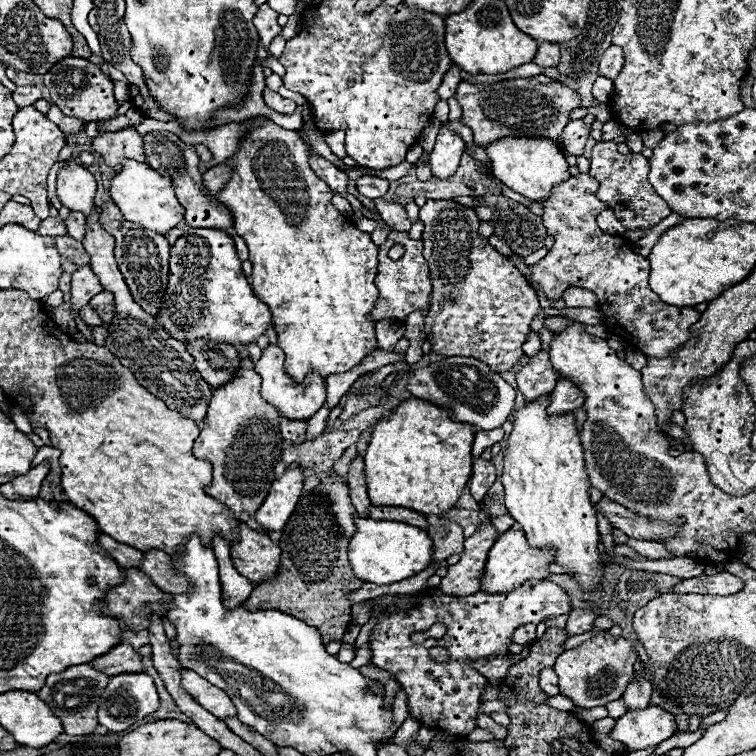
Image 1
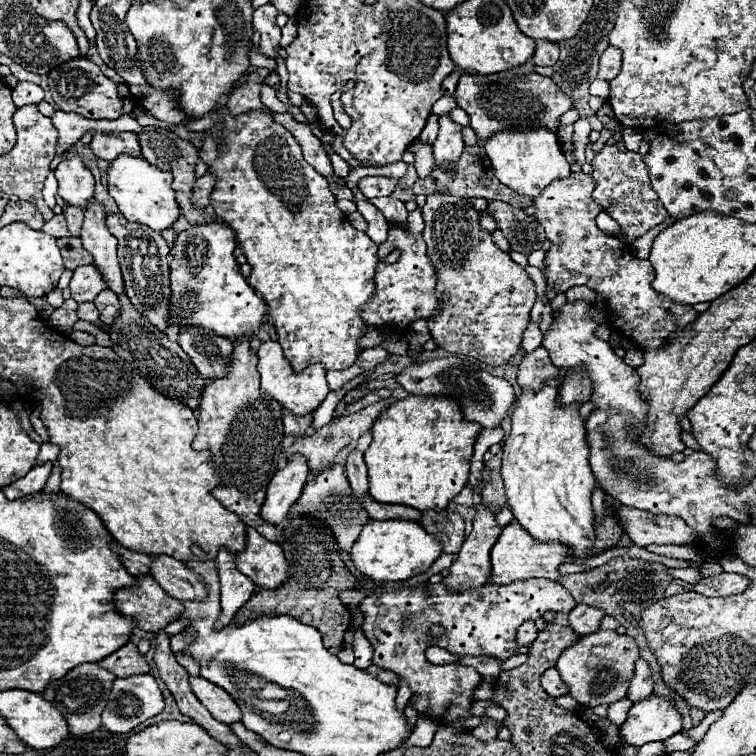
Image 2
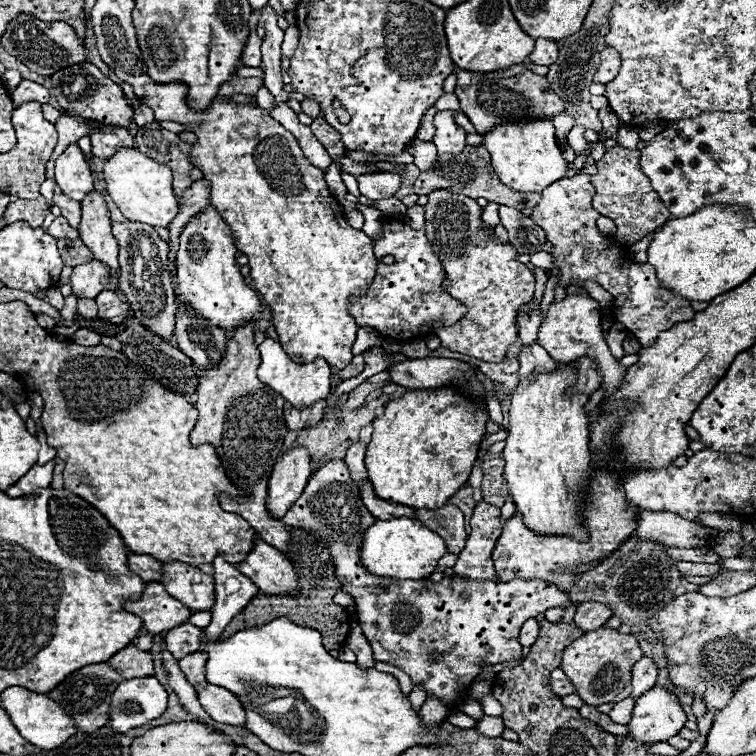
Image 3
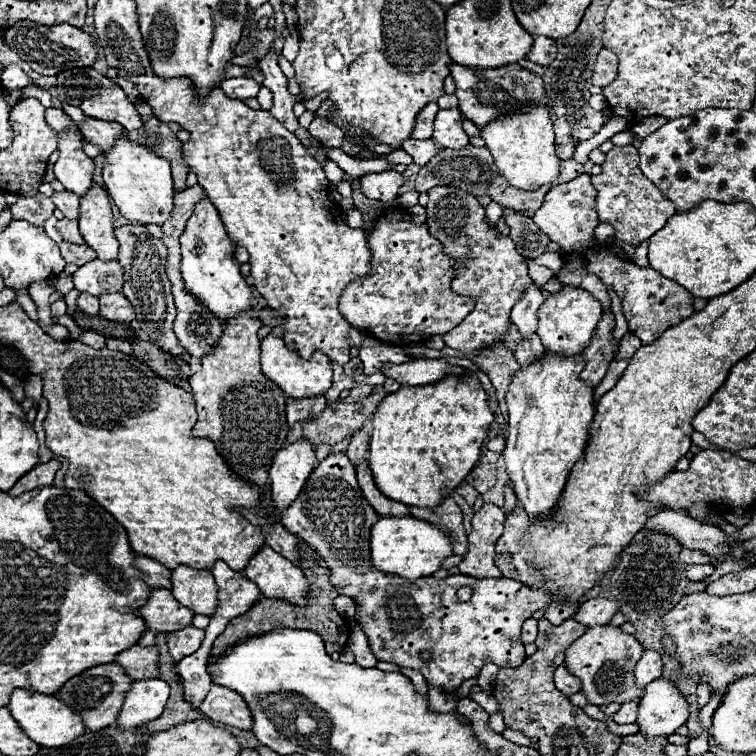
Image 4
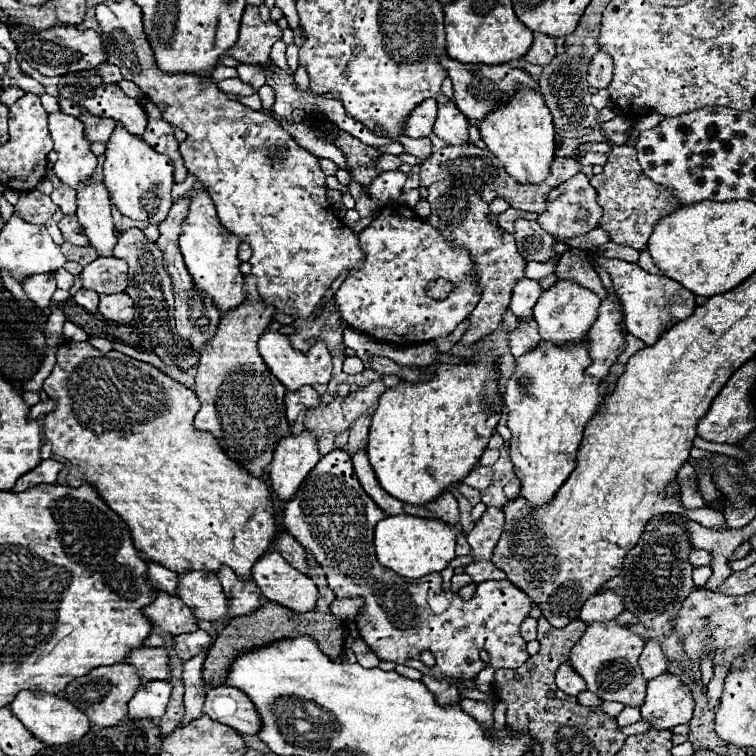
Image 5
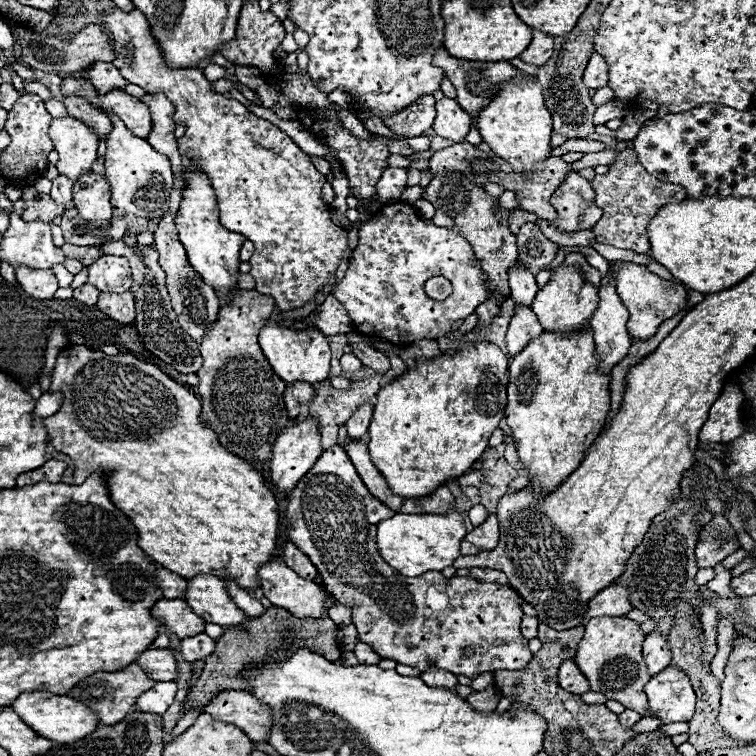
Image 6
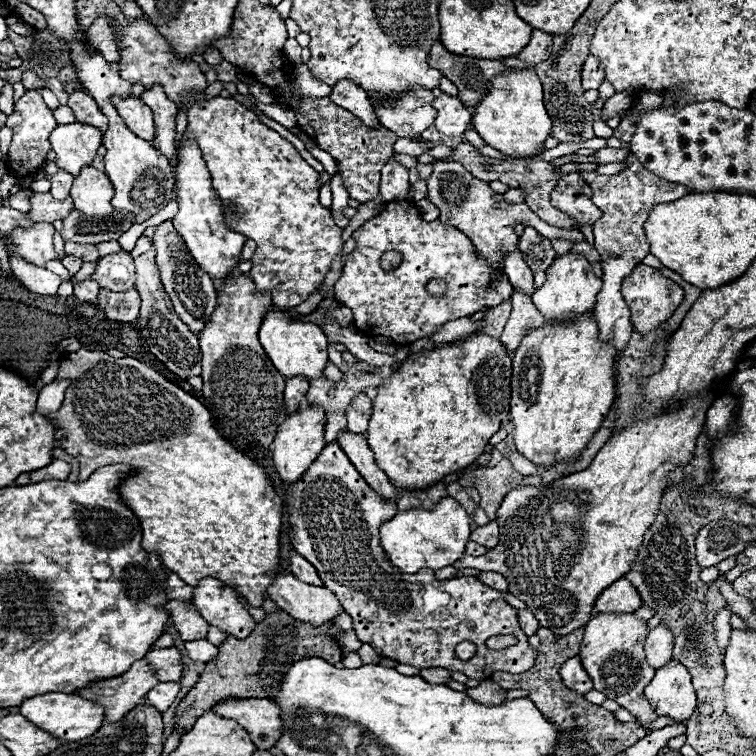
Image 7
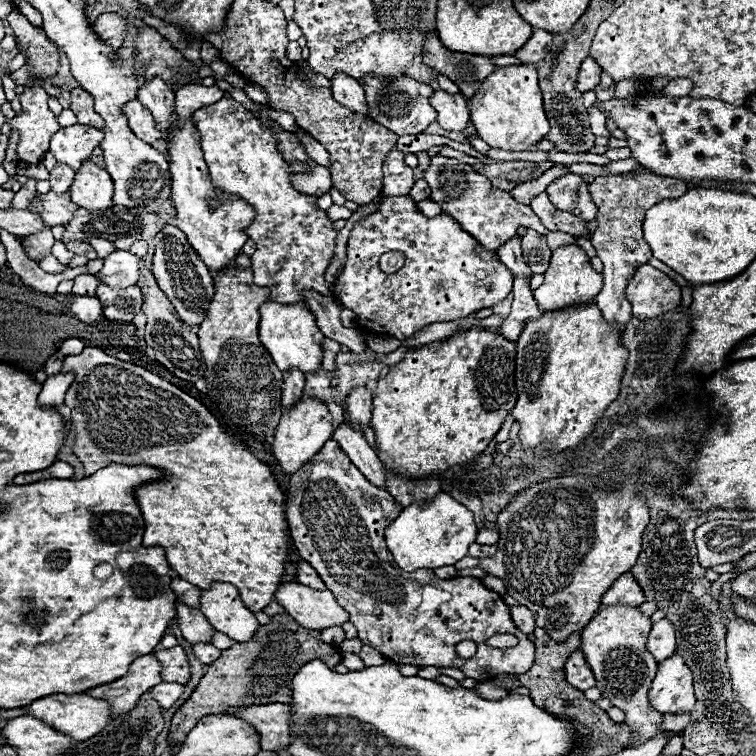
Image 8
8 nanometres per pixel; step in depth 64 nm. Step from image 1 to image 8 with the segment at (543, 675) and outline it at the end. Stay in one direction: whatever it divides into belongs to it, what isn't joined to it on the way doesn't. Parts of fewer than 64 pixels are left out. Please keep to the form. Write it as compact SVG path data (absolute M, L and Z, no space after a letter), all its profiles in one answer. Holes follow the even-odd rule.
M576 650L568 662L566 662L566 680L578 688L578 690L588 690L592 686L596 686L594 682L594 674L586 662L586 656L582 654L582 650Z

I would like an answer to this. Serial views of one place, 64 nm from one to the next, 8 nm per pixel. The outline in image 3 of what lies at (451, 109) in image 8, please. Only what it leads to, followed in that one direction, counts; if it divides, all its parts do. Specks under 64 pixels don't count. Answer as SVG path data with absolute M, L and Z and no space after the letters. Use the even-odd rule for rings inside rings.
M442 110L436 112L434 116L434 126L436 126L436 134L434 134L434 144L438 148L438 154L460 154L466 146L466 132L464 128L460 128L454 120L456 110Z

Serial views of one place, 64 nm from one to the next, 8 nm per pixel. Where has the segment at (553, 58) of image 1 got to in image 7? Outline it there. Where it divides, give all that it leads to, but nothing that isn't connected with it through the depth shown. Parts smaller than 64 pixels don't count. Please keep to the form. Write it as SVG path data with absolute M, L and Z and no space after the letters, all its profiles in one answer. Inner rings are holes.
M534 30L530 42L524 46L524 50L518 54L518 58L524 62L530 62L530 64L540 64L540 62L548 60L550 46L552 46L552 36L542 30Z

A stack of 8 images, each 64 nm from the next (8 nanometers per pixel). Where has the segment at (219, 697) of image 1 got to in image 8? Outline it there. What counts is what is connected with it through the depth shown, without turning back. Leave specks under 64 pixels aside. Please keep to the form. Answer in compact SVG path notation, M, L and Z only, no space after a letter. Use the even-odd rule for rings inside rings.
M266 704L252 706L234 712L234 716L244 718L260 734L262 750L284 750L290 744L290 706L288 704Z

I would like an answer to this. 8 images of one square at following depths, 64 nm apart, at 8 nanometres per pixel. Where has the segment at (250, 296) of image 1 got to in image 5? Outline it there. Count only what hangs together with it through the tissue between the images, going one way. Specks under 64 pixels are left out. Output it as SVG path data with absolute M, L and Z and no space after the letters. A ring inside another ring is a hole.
M196 182L192 188L192 196L190 196L190 204L188 204L188 216L184 218L182 224L182 234L180 234L180 250L184 254L184 262L188 272L192 274L196 286L204 292L208 292L216 304L216 308L220 312L228 312L236 306L240 306L246 300L246 292L242 290L244 286L244 278L242 272L238 270L240 262L238 262L238 246L240 246L240 238L230 234L216 216L216 208L214 202L210 198L210 194L206 192L206 188Z

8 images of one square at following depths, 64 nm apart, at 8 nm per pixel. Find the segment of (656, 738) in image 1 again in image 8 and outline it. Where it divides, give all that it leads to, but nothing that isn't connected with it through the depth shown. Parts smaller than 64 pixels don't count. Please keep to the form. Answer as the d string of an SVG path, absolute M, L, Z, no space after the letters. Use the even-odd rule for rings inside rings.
M672 654L666 658L666 662L658 664L658 672L650 688L650 702L662 714L692 712L696 702L692 690L692 672L680 654Z

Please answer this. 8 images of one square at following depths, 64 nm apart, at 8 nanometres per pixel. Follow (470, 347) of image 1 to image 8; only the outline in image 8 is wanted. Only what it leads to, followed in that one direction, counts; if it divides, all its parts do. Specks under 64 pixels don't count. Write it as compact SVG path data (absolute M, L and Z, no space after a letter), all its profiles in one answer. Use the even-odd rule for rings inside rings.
M440 154L430 158L430 166L424 172L424 180L430 184L432 200L442 206L442 212L450 214L468 234L472 234L490 252L498 250L500 244L512 238L518 226L531 228L542 235L546 234L545 226L530 210L530 206L518 204L510 196L510 192L494 188L488 178L482 178L482 174L474 172L472 166L464 164L462 160L446 158Z

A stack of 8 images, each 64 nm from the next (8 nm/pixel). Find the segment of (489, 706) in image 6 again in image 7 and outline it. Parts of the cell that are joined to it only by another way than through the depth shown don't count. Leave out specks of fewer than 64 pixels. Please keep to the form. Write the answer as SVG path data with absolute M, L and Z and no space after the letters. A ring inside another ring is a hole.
M484 680L480 686L468 688L466 692L470 694L470 698L476 698L476 702L480 702L480 704L498 704L498 702L504 702L508 690L498 686L492 680Z

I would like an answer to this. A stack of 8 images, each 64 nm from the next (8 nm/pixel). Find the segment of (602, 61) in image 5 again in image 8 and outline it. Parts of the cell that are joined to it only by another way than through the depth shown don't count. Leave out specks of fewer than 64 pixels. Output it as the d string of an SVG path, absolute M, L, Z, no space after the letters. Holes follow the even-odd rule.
M584 58L584 62L580 64L580 74L578 74L578 90L580 92L588 92L588 90L594 90L598 84L600 84L600 74L602 74L602 68L596 64L594 58Z

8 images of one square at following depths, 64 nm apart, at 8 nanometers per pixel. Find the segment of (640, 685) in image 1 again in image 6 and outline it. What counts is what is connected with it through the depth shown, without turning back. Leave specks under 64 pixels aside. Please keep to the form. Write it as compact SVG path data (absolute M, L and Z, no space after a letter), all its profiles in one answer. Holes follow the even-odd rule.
M654 630L644 640L644 660L650 674L658 674L660 670L670 666L670 646L666 634Z

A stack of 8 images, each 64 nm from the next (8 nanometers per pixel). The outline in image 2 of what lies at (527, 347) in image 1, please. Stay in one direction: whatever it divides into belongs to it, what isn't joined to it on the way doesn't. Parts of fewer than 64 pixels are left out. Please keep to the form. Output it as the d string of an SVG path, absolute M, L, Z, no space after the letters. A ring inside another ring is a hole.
M530 320L522 336L524 336L524 338L522 338L522 348L524 348L526 352L532 352L532 350L540 348L540 344L542 344L542 332L540 332L540 328L538 328L536 322Z

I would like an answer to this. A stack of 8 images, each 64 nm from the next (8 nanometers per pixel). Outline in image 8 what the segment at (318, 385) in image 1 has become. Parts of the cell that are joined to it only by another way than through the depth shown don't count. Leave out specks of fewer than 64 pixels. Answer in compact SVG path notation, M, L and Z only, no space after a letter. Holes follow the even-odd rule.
M268 300L260 306L260 340L282 372L288 368L314 372L322 362L322 348L320 348L322 338L324 334L318 330L314 314L308 310L306 302L276 304Z

